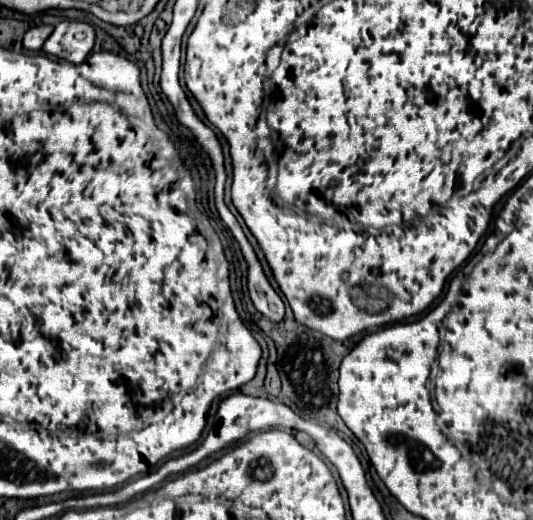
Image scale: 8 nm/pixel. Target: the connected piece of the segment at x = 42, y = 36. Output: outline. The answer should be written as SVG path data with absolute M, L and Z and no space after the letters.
M40 25L40 27L30 29L30 31L24 35L22 45L24 45L26 49L30 49L30 51L40 51L42 45L44 45L44 41L46 41L48 35L52 33L52 29L54 29L54 27L50 27L50 25Z

